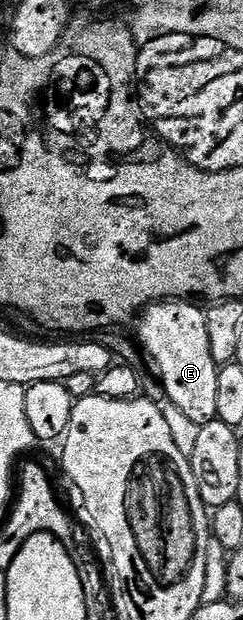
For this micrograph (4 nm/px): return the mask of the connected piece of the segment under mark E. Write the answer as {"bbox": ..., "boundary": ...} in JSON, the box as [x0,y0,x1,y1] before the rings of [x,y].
{"bbox":[137,300,220,426],"boundary":[[[168,300],[166,302],[156,302],[155,305],[147,307],[143,311],[141,317],[138,319],[139,325],[139,338],[137,337],[138,345],[141,347],[142,353],[151,357],[151,362],[156,366],[154,369],[157,371],[159,382],[163,385],[163,392],[166,401],[171,401],[170,405],[174,409],[179,410],[185,416],[189,416],[189,420],[193,420],[193,424],[204,426],[207,422],[214,422],[217,419],[217,376],[219,375],[220,366],[213,360],[213,352],[209,350],[209,328],[207,327],[206,313],[201,309],[198,310],[196,303],[191,300]]]}

